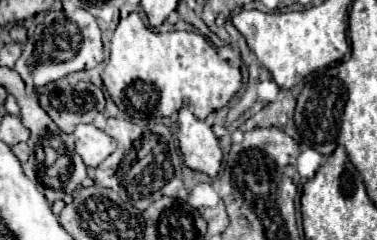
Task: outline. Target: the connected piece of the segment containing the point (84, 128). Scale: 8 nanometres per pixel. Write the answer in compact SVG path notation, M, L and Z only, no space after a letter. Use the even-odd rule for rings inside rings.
M78 125L74 137L76 153L88 167L98 167L114 151L114 139L94 125Z

